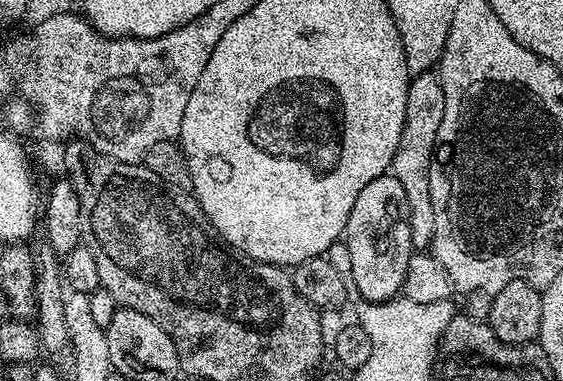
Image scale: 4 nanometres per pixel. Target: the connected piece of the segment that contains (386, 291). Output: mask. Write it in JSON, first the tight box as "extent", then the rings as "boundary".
{"extent":[344,171,414,302],"boundary":[[[387,171],[377,181],[368,183],[356,203],[352,203],[352,215],[348,215],[344,240],[348,247],[348,259],[352,263],[349,280],[358,288],[363,302],[389,301],[402,292],[404,271],[408,271],[408,259],[414,249],[410,238],[410,212],[404,187]]]}

